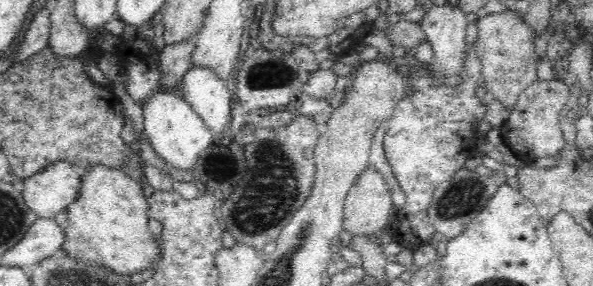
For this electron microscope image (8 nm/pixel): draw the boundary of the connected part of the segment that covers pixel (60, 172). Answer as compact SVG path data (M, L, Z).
M65 161L48 165L41 173L20 182L26 205L39 218L54 220L75 200L82 174L82 169L76 170Z

